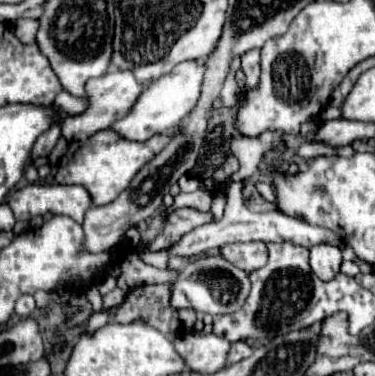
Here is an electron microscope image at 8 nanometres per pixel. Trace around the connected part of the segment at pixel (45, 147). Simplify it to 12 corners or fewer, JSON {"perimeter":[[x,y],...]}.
{"perimeter":[[55,123],[45,135],[37,137],[31,157],[47,157],[61,137]]}

